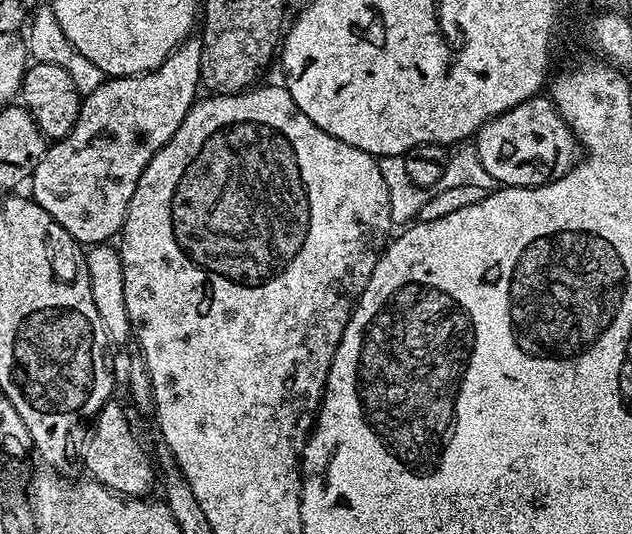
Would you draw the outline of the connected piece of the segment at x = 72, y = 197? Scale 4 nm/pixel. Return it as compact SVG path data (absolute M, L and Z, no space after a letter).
M190 35L151 72L106 79L98 89L84 94L78 119L70 133L61 140L54 140L46 148L43 159L39 159L31 178L32 200L82 246L103 245L120 234L125 226L131 195L135 195L135 187L139 183L139 175L143 175L147 163L151 163L153 156L169 142L171 135L179 131L179 123L183 123L187 111L198 100L197 88L201 89L203 85L200 59L200 36Z

